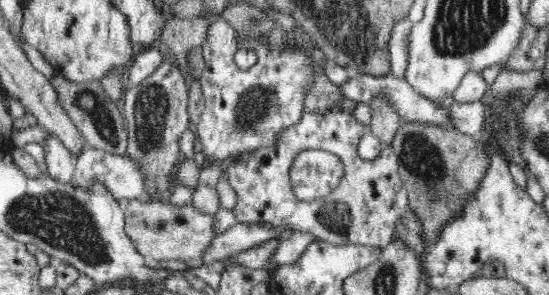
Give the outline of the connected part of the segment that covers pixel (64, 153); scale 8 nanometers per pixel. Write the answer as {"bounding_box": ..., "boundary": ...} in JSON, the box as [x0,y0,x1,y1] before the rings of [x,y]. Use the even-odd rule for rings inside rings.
{"bounding_box":[40,134,75,184],"boundary":[[[47,134],[40,144],[46,160],[46,175],[61,184],[69,183],[74,178],[75,158],[57,137]]]}

